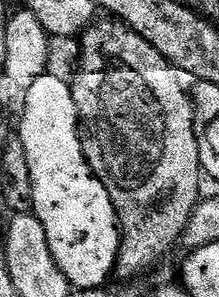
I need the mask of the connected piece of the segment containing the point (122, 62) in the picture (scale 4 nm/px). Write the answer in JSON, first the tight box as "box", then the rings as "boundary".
{"box":[70,18,202,280],"boundary":[[[100,18],[89,24],[79,37],[80,62],[77,64],[75,72],[72,73],[70,87],[78,117],[80,139],[85,142],[104,140],[104,148],[85,147],[84,157],[90,166],[90,170],[98,178],[98,182],[102,182],[102,186],[106,186],[106,194],[110,194],[110,202],[114,206],[116,218],[120,222],[120,249],[116,255],[115,275],[117,277],[120,275],[124,280],[132,280],[135,276],[150,271],[172,247],[177,247],[181,243],[181,236],[187,223],[190,222],[191,214],[202,199],[202,193],[200,193],[202,169],[200,155],[198,154],[198,138],[194,134],[194,122],[192,121],[192,102],[186,88],[183,88],[176,81],[177,73],[173,71],[164,56],[158,54],[158,50],[154,50],[154,46],[150,46],[150,42],[146,42],[146,38],[142,38],[135,30],[123,22],[117,22],[112,18],[104,19],[108,20]]]}

